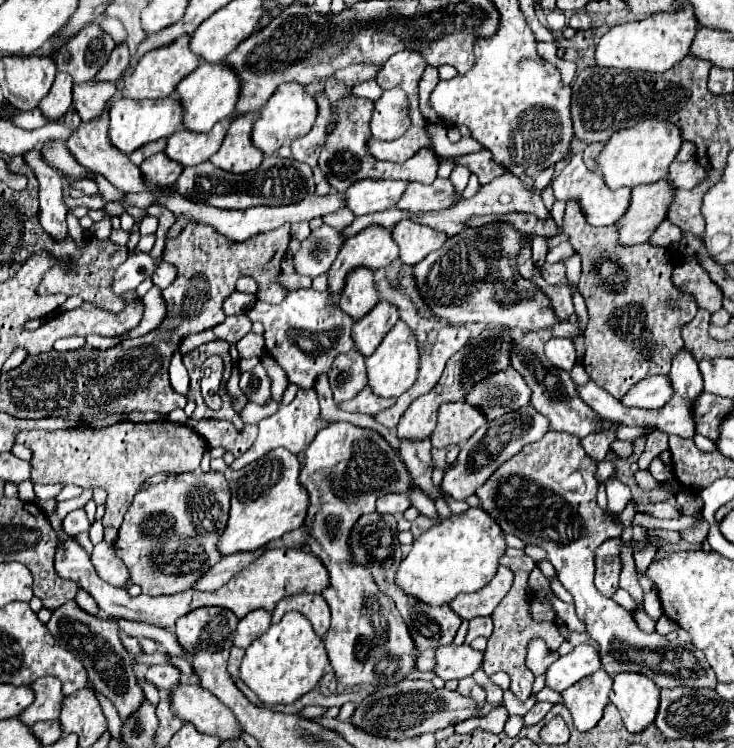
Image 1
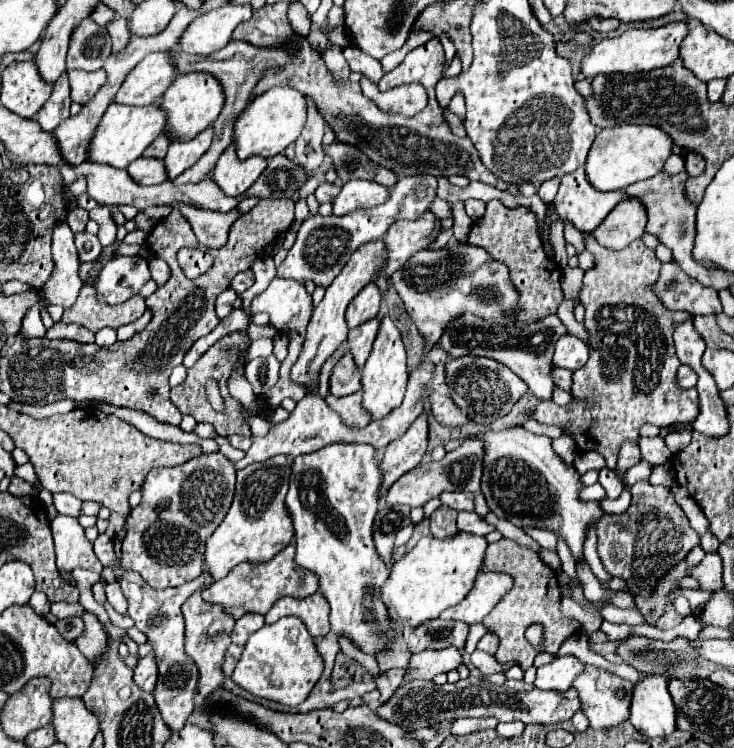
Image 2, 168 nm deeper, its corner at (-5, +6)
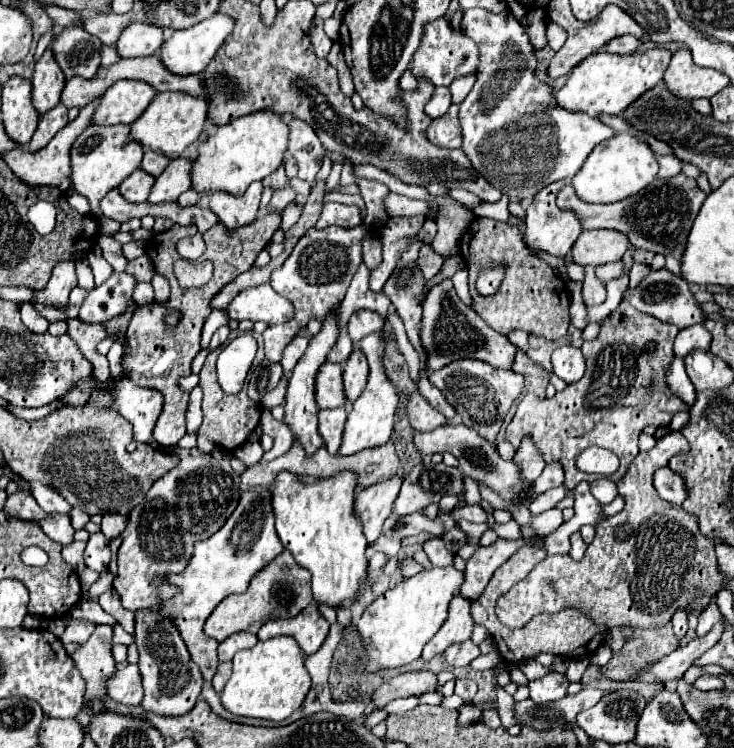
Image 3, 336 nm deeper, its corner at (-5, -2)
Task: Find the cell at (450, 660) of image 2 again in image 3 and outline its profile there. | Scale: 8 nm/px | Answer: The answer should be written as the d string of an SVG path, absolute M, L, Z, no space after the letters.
M406 672L398 674L394 678L388 678L382 682L378 690L372 694L372 704L374 710L382 710L388 702L402 698L402 696L412 696L412 694L426 694L436 690L436 674L432 672Z

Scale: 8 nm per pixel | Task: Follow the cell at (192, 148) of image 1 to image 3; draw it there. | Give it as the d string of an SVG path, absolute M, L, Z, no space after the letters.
M182 158L172 160L168 168L162 172L162 176L156 178L146 202L150 204L176 202L182 192L190 190L190 168L192 160L182 160Z

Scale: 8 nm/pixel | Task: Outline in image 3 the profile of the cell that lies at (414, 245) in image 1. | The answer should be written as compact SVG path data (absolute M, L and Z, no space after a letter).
M418 214L418 216L408 216L408 218L390 218L390 222L382 226L382 234L378 234L378 240L382 242L382 262L374 270L370 270L370 290L372 292L382 290L400 254L406 250L408 238L414 236L422 228L424 220L426 216Z

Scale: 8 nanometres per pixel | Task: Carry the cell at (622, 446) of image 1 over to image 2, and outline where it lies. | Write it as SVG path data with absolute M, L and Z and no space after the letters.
M592 232L584 234L586 250L594 254L594 266L584 272L584 282L580 290L580 302L586 308L586 320L584 326L590 332L590 358L588 362L574 372L574 386L572 394L576 398L586 398L586 404L568 404L558 406L552 402L540 402L532 414L538 422L550 422L556 426L566 428L566 434L570 434L580 450L598 450L606 458L608 468L616 468L618 450L622 448L622 442L638 442L640 428L644 424L654 424L658 428L666 428L672 424L692 424L700 414L700 398L696 390L678 390L674 384L676 370L678 370L678 358L674 352L674 330L680 322L690 320L692 314L686 314L684 310L666 310L662 306L660 298L654 294L654 282L658 280L662 262L656 258L654 250L650 250L642 240L634 240L624 250L614 252L606 250L604 246L598 246L594 242Z

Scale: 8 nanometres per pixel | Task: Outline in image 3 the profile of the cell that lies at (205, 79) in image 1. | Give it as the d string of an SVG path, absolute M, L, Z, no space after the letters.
M160 92L154 96L154 100L138 118L138 122L130 124L130 134L126 142L138 142L144 148L164 154L170 160L178 158L192 142L198 140L206 122L206 110L208 104L204 98L194 98L182 92Z

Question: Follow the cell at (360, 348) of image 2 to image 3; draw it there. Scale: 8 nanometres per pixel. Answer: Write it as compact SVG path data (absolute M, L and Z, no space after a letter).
M354 350L344 366L344 372L342 372L342 380L344 380L344 394L346 394L346 400L352 404L360 394L362 390L366 388L366 382L368 382L368 362L366 362L366 356L360 352L360 350Z

